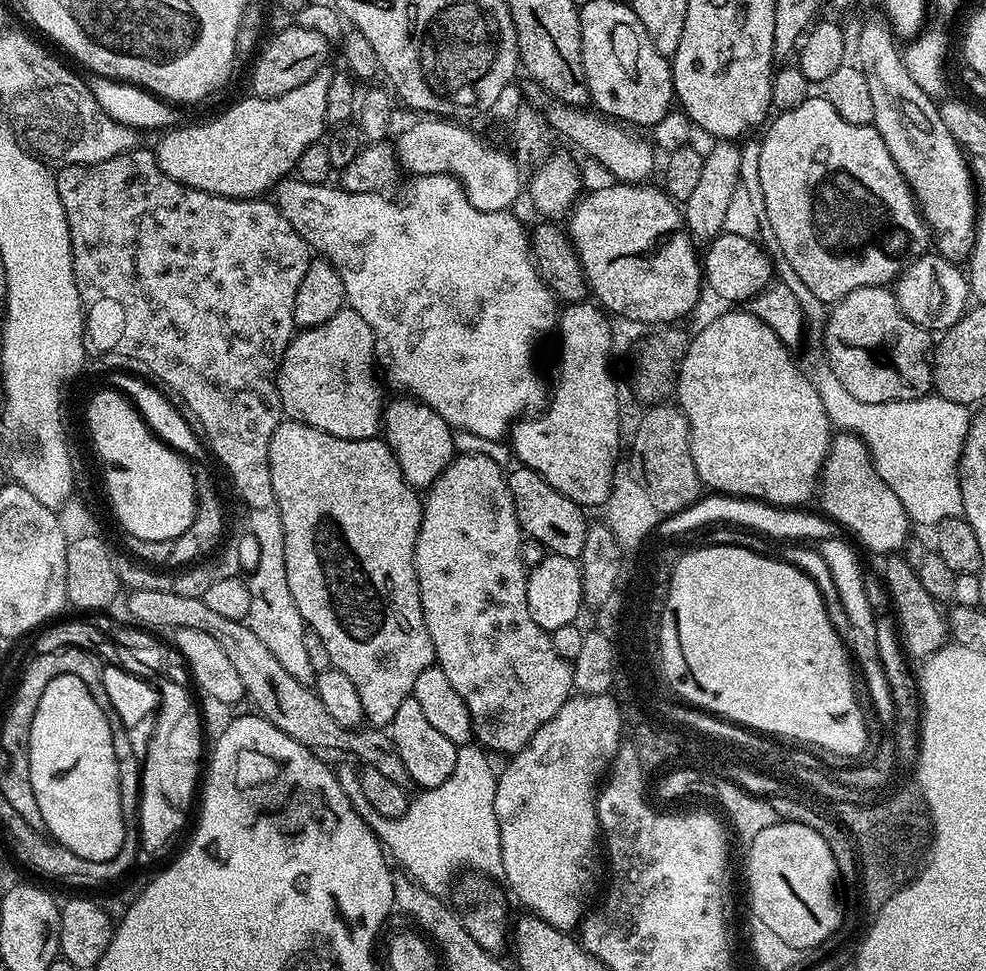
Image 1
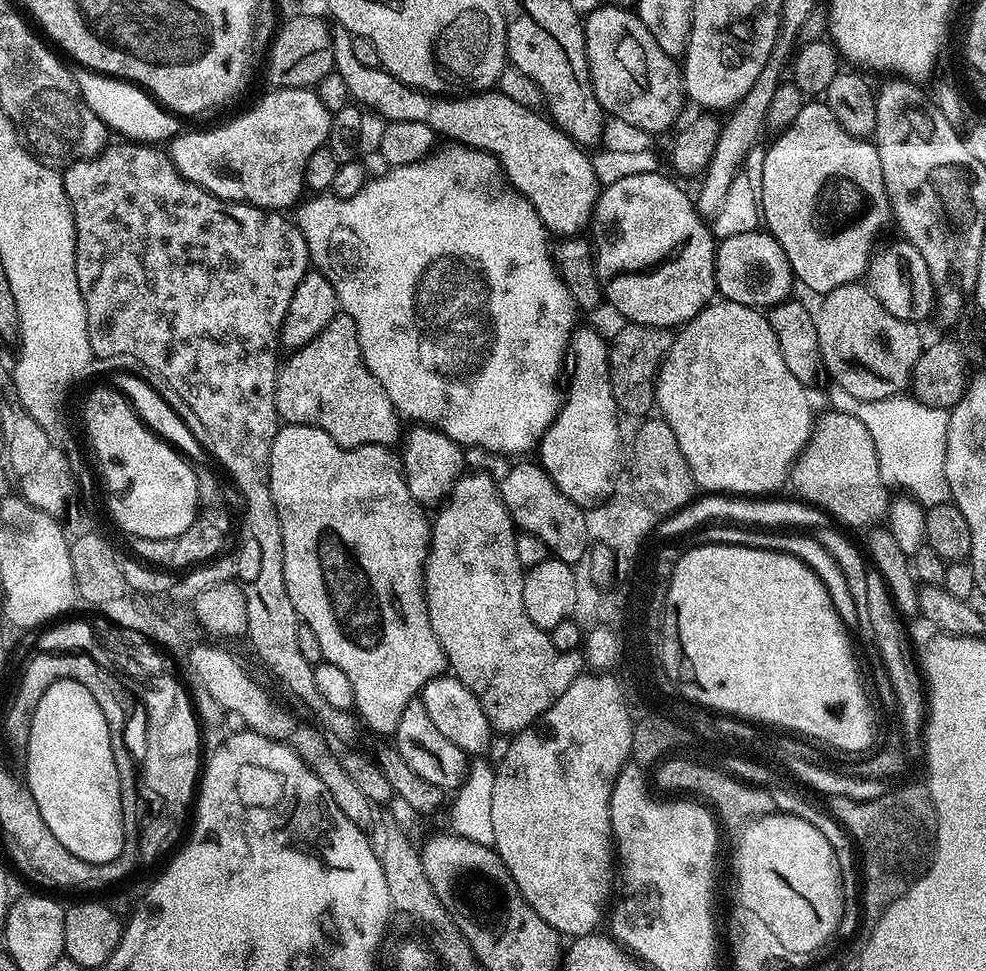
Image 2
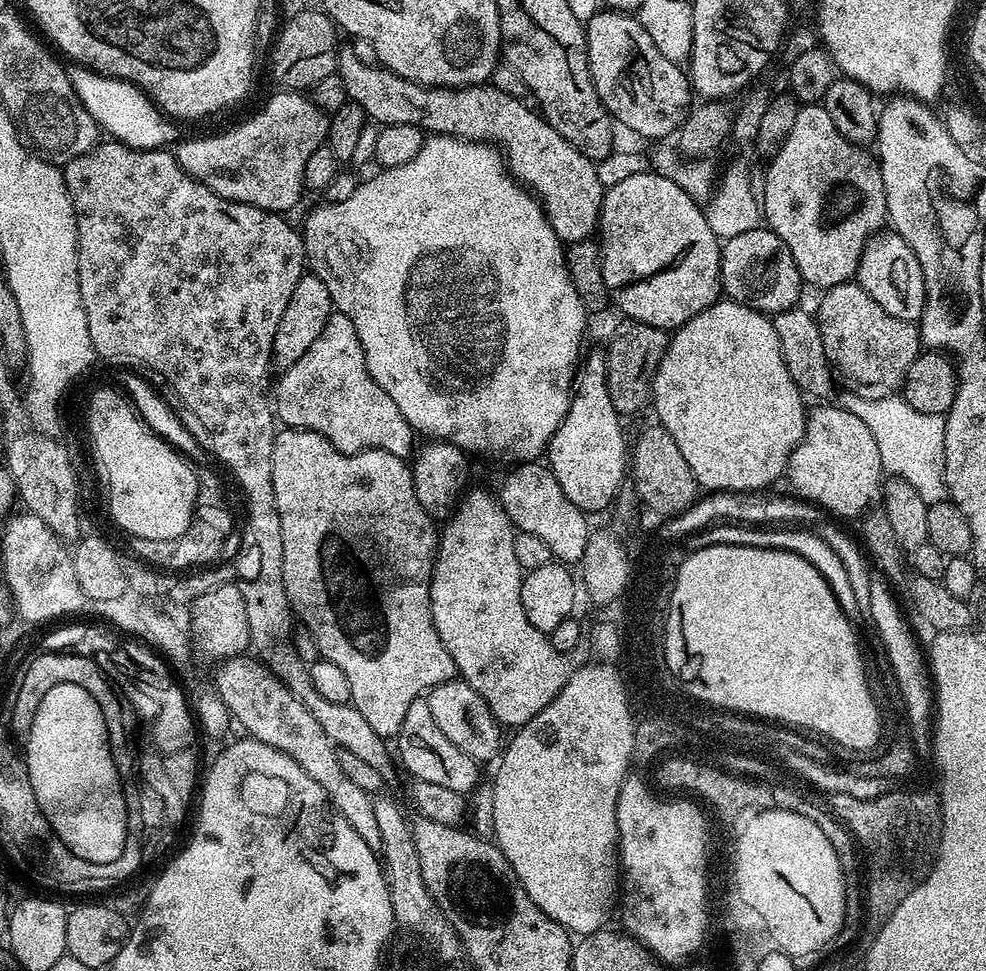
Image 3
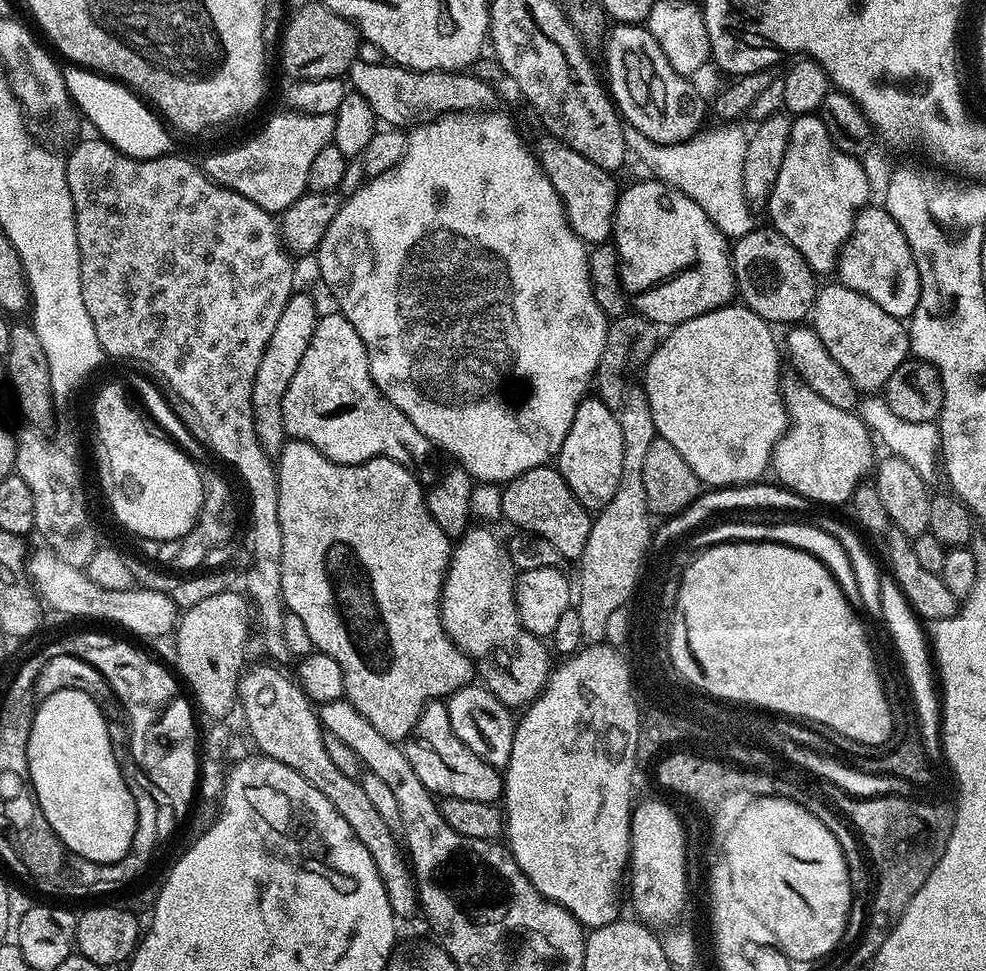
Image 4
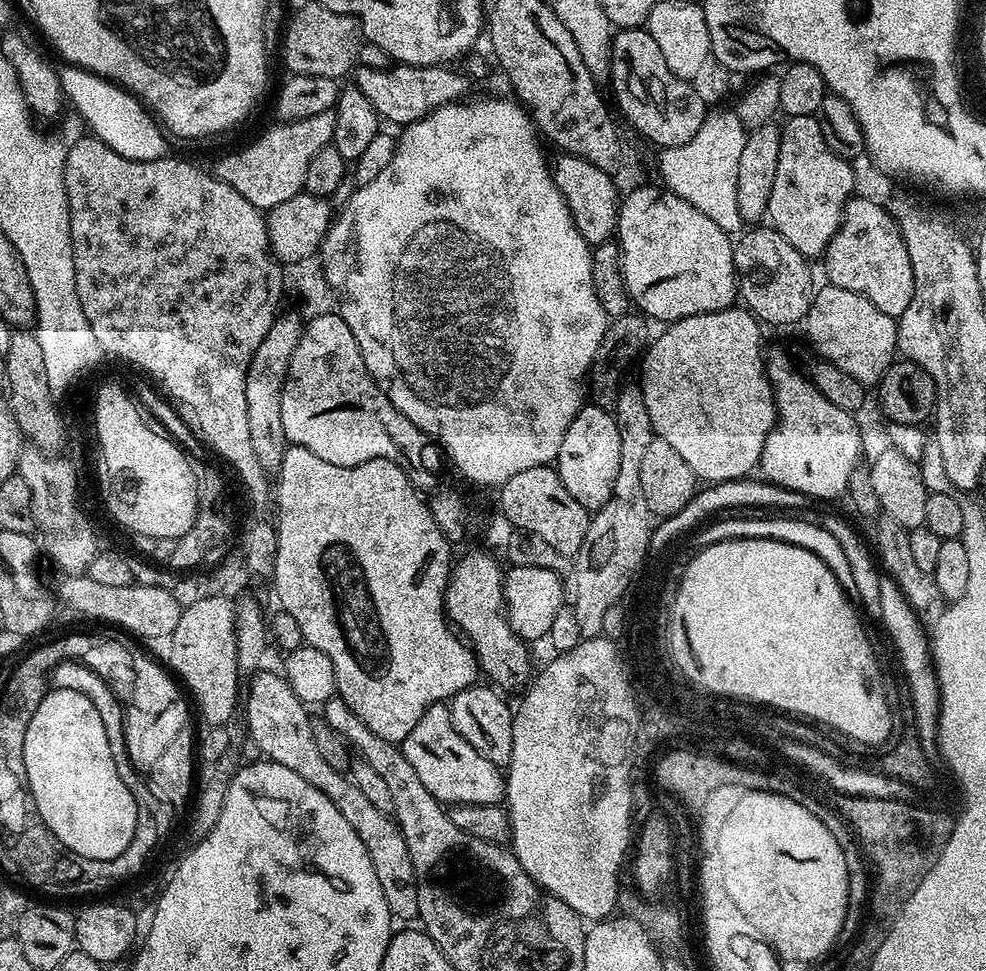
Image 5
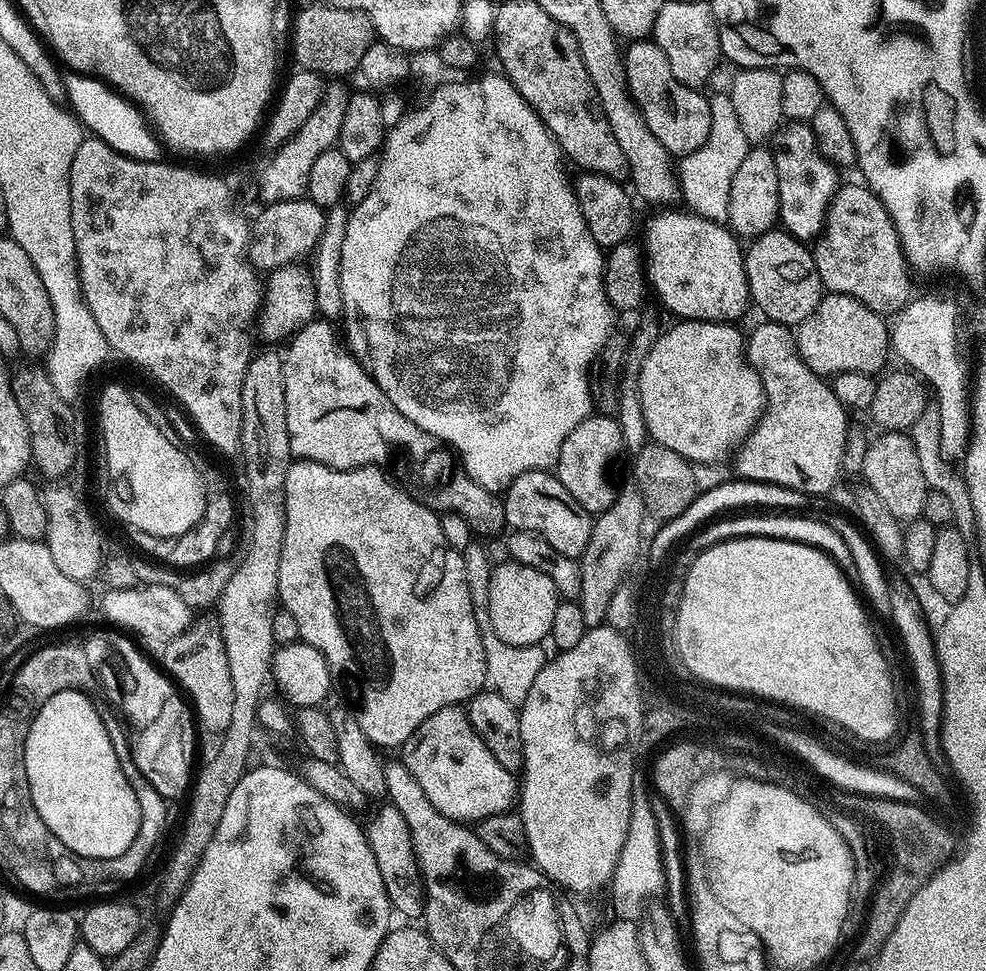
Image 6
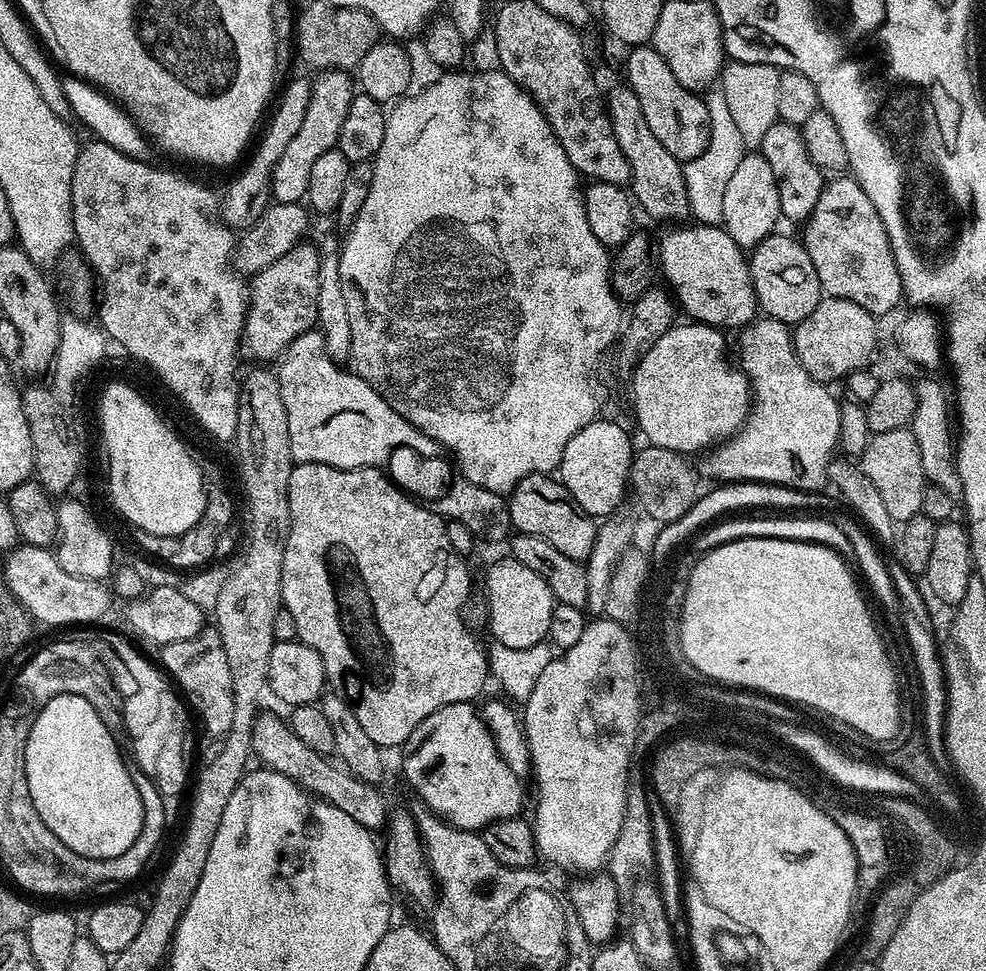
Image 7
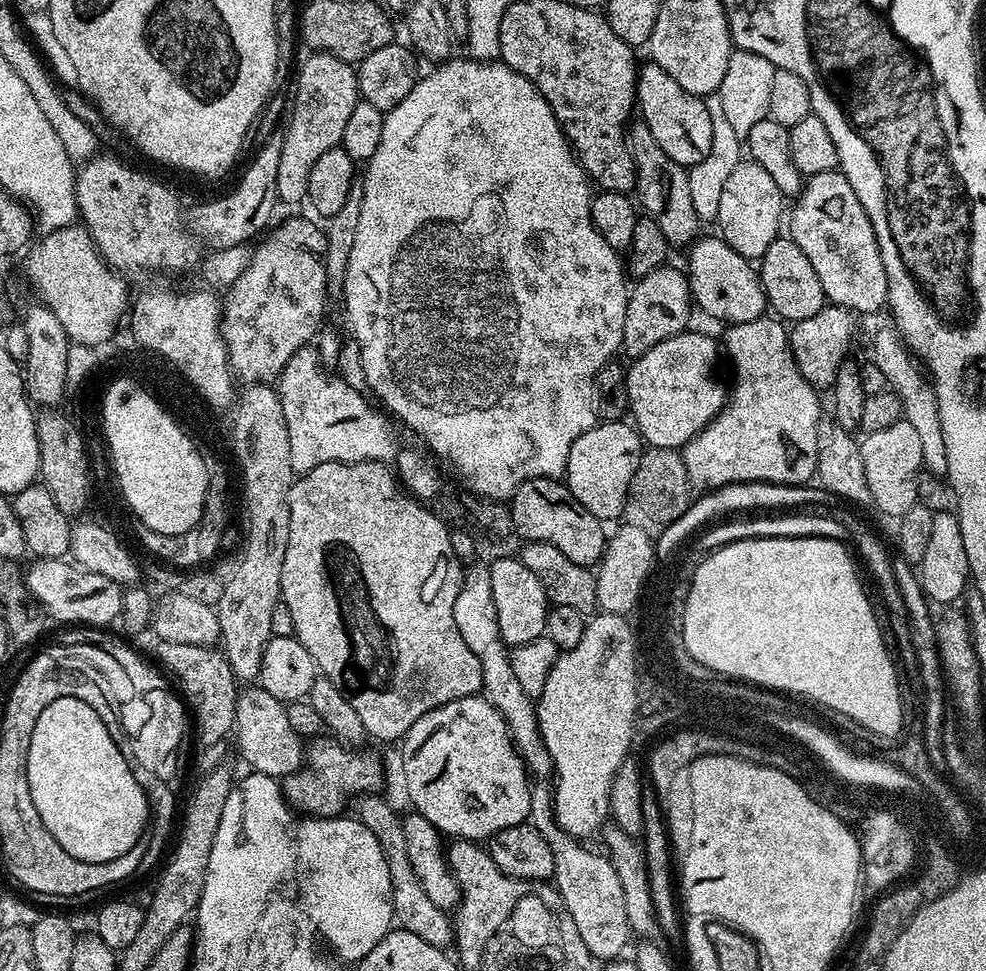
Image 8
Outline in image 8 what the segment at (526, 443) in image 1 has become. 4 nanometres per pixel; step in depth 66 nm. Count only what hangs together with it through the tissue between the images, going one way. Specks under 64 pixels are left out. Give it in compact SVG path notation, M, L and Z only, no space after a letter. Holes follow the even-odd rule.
M623 419L597 423L596 427L586 430L574 446L570 446L566 483L568 488L601 522L619 521L624 507L630 504L634 470L638 470L642 441L640 433L631 423Z

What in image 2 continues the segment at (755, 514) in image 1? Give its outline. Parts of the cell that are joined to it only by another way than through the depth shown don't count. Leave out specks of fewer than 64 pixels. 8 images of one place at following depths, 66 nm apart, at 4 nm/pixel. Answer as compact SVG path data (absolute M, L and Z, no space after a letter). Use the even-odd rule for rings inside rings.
M704 494L693 499L688 507L673 512L667 519L672 524L678 524L678 531L681 534L688 534L691 528L699 529L705 517L721 517L722 514L726 514L731 522L739 522L744 526L767 526L772 530L815 530L829 527L828 513L820 511L819 508L796 498L776 499L780 498L729 498L724 494Z

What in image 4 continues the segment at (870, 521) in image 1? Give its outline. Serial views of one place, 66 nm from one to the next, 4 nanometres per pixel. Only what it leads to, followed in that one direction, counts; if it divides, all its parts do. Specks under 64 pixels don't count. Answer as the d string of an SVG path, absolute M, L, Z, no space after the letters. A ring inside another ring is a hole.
M788 374L783 377L782 391L784 393L784 405L788 411L788 428L780 437L772 450L771 471L776 471L775 479L785 488L803 496L805 501L816 504L844 504L851 501L854 490L869 475L873 467L872 444L870 435L864 421L855 411L839 409L833 403L826 402L819 394L814 394L806 382L802 382L799 376Z

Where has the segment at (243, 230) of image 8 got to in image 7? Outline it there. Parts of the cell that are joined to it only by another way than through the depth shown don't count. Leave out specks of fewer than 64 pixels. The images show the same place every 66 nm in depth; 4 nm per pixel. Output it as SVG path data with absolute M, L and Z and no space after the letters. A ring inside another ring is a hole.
M306 79L292 80L284 88L284 93L280 96L280 105L276 109L271 109L267 117L268 129L264 132L264 137L260 140L260 145L256 148L256 153L252 156L252 161L244 168L244 173L233 182L228 188L228 197L225 195L222 200L222 219L225 224L236 230L244 230L255 224L256 220L264 213L264 209L269 207L272 195L272 168L282 158L282 150L290 146L290 138L298 134L298 129L306 119L306 106L310 106L312 97L311 83Z

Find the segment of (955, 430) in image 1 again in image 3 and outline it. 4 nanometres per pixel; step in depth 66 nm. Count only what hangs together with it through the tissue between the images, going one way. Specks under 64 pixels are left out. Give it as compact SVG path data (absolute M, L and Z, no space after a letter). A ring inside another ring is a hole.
M845 391L843 395L838 400L839 407L866 422L870 434L874 434L874 442L878 442L878 454L885 473L910 482L910 486L918 490L928 505L936 504L948 496L944 481L944 416L914 410L914 406L906 403L900 394L886 398L862 398Z

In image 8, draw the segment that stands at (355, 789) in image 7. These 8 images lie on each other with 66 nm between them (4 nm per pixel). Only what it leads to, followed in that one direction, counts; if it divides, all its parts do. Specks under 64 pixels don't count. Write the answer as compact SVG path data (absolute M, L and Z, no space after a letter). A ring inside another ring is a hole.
M245 688L248 689L245 692L243 689L236 697L234 740L236 736L236 744L240 747L239 759L247 764L252 772L261 772L264 776L283 778L301 771L302 740L294 734L294 730L290 730L285 705L278 698L266 694L264 688ZM378 794L359 797L355 801L354 816L355 819L362 822L362 826L366 826L369 832L374 834L374 838L378 838L378 842L382 846L382 854L386 858L392 879L392 914L395 923L410 934L418 934L418 938L430 942L430 946L447 949L454 940L453 921L450 919L449 913L443 908L434 906L434 902L430 902L426 890L422 890L406 854L406 836L401 813L396 813L381 798L382 796Z

